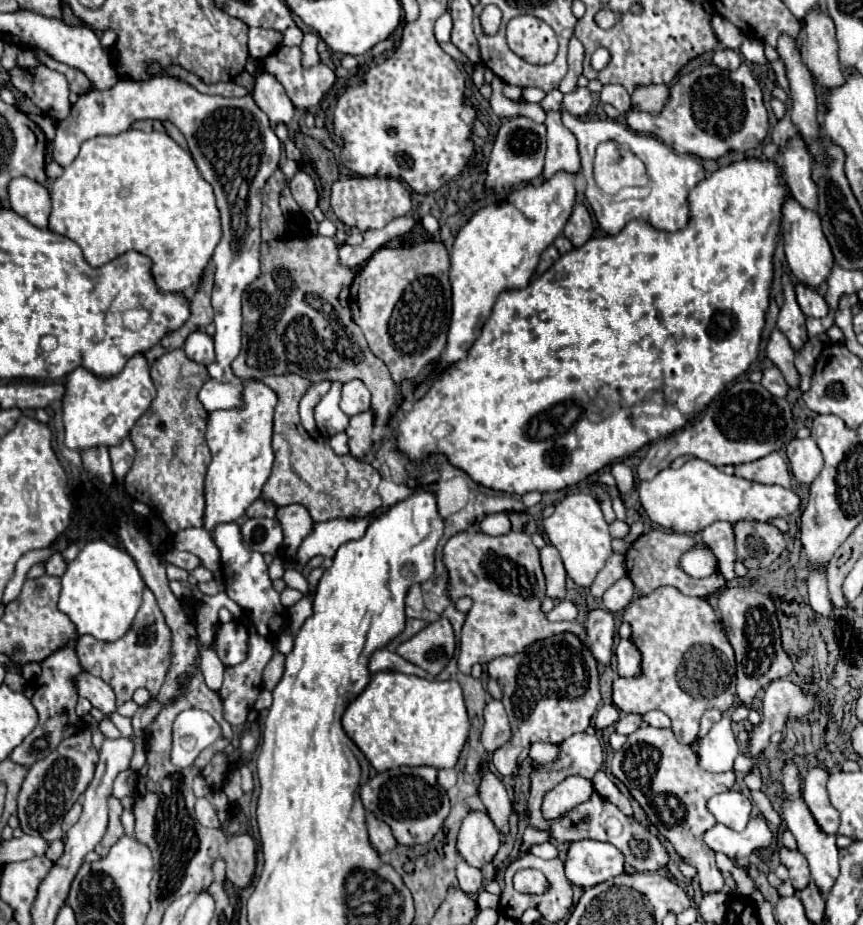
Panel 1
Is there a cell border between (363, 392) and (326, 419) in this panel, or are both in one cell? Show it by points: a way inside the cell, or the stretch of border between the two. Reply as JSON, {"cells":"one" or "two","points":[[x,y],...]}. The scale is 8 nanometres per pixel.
{"cells":"two","points":[[342,384],[342,397],[340,400],[340,408],[343,410],[343,413],[346,413],[350,418]]}

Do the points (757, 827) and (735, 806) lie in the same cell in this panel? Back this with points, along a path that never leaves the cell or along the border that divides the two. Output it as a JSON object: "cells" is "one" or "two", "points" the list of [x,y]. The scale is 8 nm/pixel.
{"cells":"two","points":[[717,824],[726,825],[729,829],[733,829],[733,831],[741,832],[745,830],[749,819],[754,814]]}

